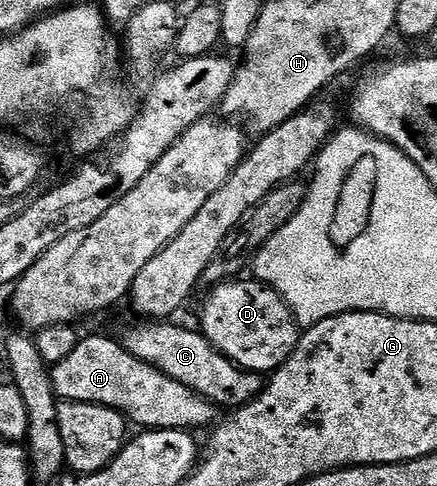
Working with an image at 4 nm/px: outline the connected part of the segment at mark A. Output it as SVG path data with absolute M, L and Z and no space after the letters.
M84 335L73 353L69 354L65 361L52 367L51 381L56 397L60 401L89 402L112 408L123 413L132 425L140 424L138 427L143 430L153 428L196 430L195 428L203 428L206 424L216 423L216 405L210 404L196 392L189 390L189 386L181 386L181 382L173 382L173 378L161 374L161 370L141 362L133 354L129 354L118 339L110 340L107 336Z

